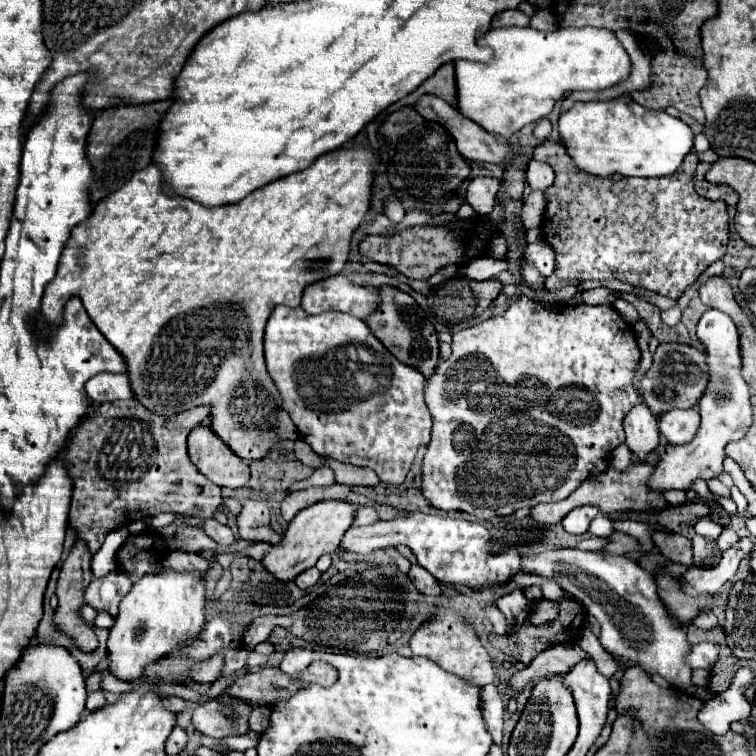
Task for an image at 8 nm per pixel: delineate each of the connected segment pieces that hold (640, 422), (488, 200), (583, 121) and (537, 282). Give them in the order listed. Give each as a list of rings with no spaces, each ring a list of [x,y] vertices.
[[[639,396],[639,402],[627,412],[625,416],[625,434],[627,434],[627,446],[633,452],[635,462],[643,462],[647,454],[657,448],[659,444],[659,418],[647,410],[647,404],[643,396]]]
[[[473,178],[467,186],[465,200],[477,210],[477,214],[485,216],[493,210],[497,190],[499,190],[499,178]]]
[[[617,98],[611,102],[577,102],[559,116],[559,136],[577,168],[595,176],[671,176],[693,150],[691,128],[667,112],[647,110],[645,106]]]
[[[523,266],[523,268],[521,268],[521,274],[523,274],[525,282],[527,282],[531,288],[535,288],[535,290],[543,290],[543,288],[545,288],[545,286],[543,286],[543,276],[541,276],[535,268]]]

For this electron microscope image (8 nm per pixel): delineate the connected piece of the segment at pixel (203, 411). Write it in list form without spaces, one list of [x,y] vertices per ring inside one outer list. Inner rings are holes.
[[[117,400],[117,402],[109,402],[109,404],[103,404],[99,414],[97,410],[75,430],[75,436],[71,438],[71,444],[69,444],[69,452],[67,452],[67,466],[69,466],[69,472],[71,476],[75,476],[75,484],[73,484],[73,500],[71,500],[71,512],[69,512],[69,524],[77,530],[77,536],[87,540],[87,546],[91,552],[97,552],[99,546],[103,544],[105,540],[105,534],[115,530],[115,528],[125,528],[127,524],[135,522],[135,520],[145,520],[145,518],[151,518],[155,514],[161,514],[161,512],[179,512],[179,514],[185,514],[185,516],[213,516],[213,512],[221,506],[221,488],[211,484],[211,480],[207,480],[197,468],[195,464],[191,464],[191,458],[187,456],[187,436],[189,432],[197,426],[197,424],[205,424],[209,422],[209,416],[211,416],[211,408],[207,406],[199,406],[199,408],[191,408],[187,412],[177,412],[175,416],[159,416],[155,412],[147,412],[147,408],[143,408],[143,404],[139,404],[137,400]]]

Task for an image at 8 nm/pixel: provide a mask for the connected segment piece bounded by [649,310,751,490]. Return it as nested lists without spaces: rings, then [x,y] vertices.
[[[707,310],[699,318],[697,338],[707,348],[707,362],[711,368],[709,386],[699,400],[701,428],[699,428],[697,436],[685,446],[667,444],[665,458],[661,458],[657,462],[651,482],[649,482],[651,488],[655,488],[655,490],[673,490],[673,488],[687,490],[693,480],[697,480],[697,478],[709,480],[715,474],[723,472],[723,458],[725,458],[727,442],[743,438],[747,428],[751,426],[751,402],[749,402],[751,392],[739,372],[739,368],[741,368],[739,334],[737,334],[733,320],[719,310]]]

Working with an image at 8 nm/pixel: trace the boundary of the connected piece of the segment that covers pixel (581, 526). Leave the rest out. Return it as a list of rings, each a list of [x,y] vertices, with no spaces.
[[[579,506],[579,508],[573,508],[565,520],[563,520],[563,526],[567,532],[571,534],[583,534],[589,530],[589,522],[599,514],[599,510],[595,510],[593,506]]]

